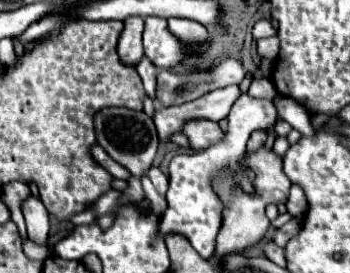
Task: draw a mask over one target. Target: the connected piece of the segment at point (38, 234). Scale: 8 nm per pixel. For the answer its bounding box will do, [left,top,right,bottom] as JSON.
[22,195,50,243]

